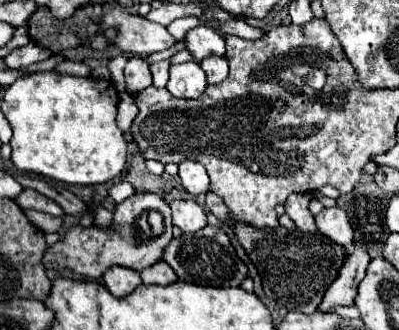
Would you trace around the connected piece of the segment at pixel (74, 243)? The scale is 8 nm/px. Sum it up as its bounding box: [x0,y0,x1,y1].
[43,192,173,280]

